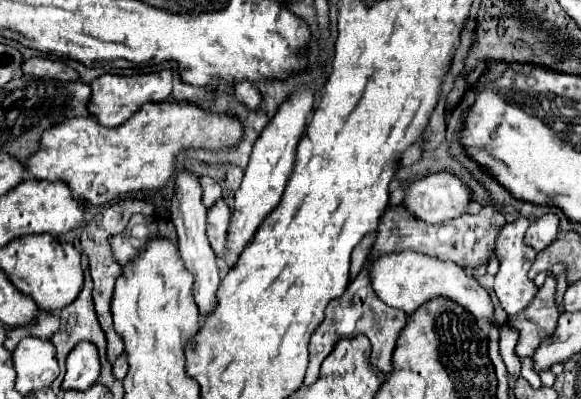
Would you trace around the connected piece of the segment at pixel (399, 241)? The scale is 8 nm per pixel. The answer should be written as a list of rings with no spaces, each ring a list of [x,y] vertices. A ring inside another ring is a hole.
[[[491,205],[483,207],[481,213],[477,215],[461,215],[453,221],[449,221],[447,225],[427,225],[419,219],[413,219],[411,215],[405,213],[403,207],[391,207],[377,229],[377,241],[371,249],[371,253],[379,255],[379,253],[393,253],[393,251],[419,251],[425,255],[433,255],[437,259],[443,261],[455,261],[457,265],[461,265],[463,269],[475,269],[481,263],[487,261],[487,257],[493,253],[495,249],[495,239],[499,235],[499,227],[505,225],[505,217]],[[391,227],[399,227],[399,233],[395,235],[391,231]]]

